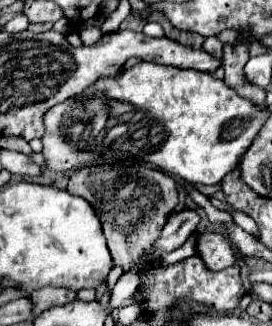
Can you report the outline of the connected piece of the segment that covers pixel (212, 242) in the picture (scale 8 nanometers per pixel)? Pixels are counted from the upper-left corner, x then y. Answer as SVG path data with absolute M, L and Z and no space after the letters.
M202 233L196 243L196 253L210 271L222 271L236 263L232 247L222 235L216 233Z

